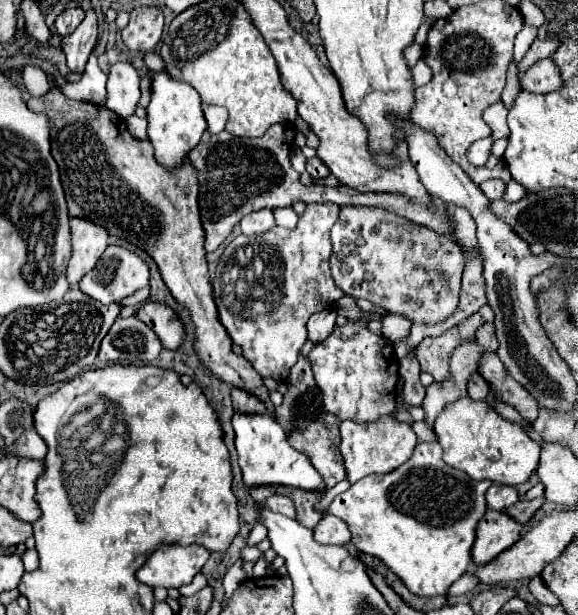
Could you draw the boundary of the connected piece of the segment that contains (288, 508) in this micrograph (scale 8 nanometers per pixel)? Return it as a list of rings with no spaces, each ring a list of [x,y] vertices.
[[[273,495],[273,497],[269,497],[269,499],[265,501],[265,509],[273,511],[273,513],[287,515],[287,517],[291,517],[291,519],[295,519],[295,517],[297,517],[293,501],[291,501],[289,497],[285,497],[285,495]]]

